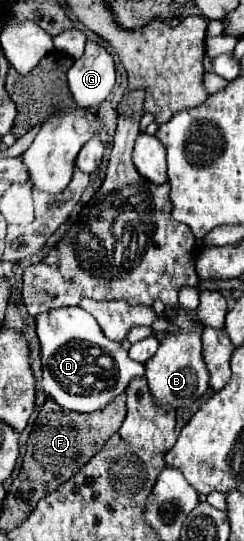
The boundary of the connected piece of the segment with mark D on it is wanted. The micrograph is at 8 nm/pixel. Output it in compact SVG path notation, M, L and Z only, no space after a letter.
M80 306L58 308L36 316L36 332L42 348L44 392L64 408L78 412L100 410L122 394L132 378L144 376L144 364L134 362L118 342L108 340L98 322L94 322L94 316Z

